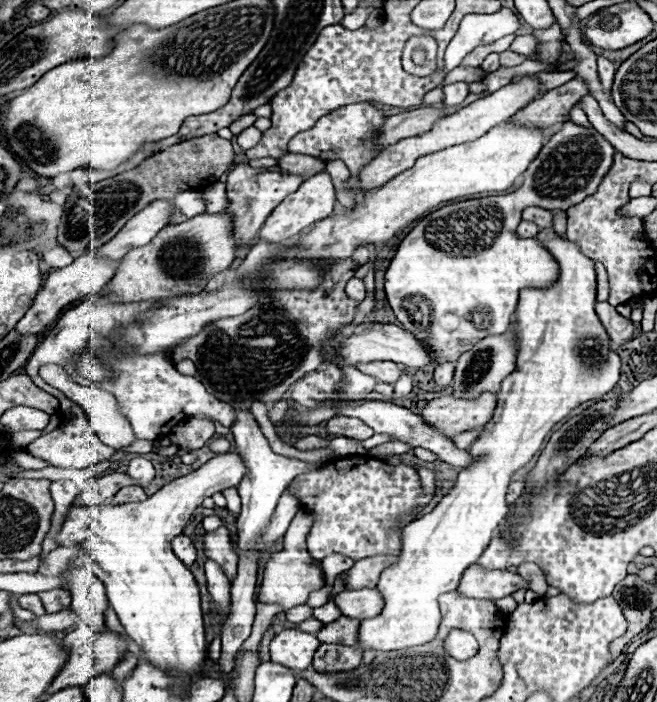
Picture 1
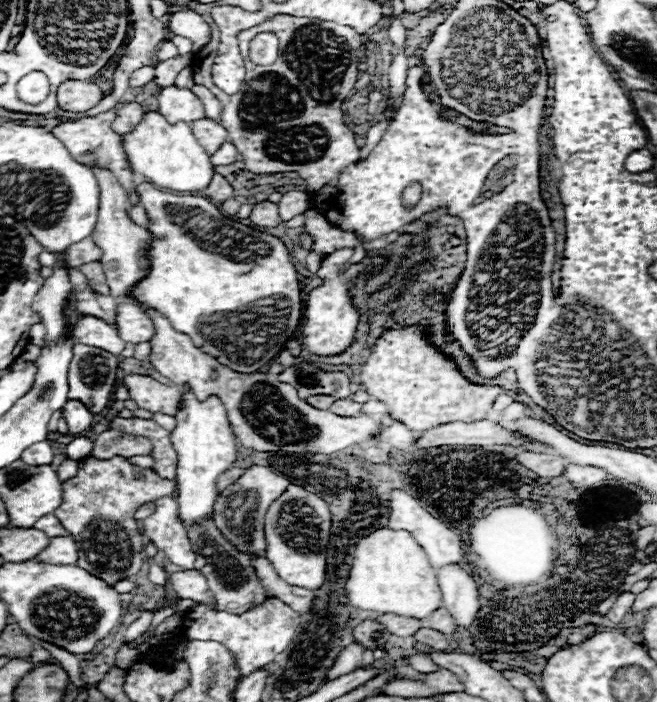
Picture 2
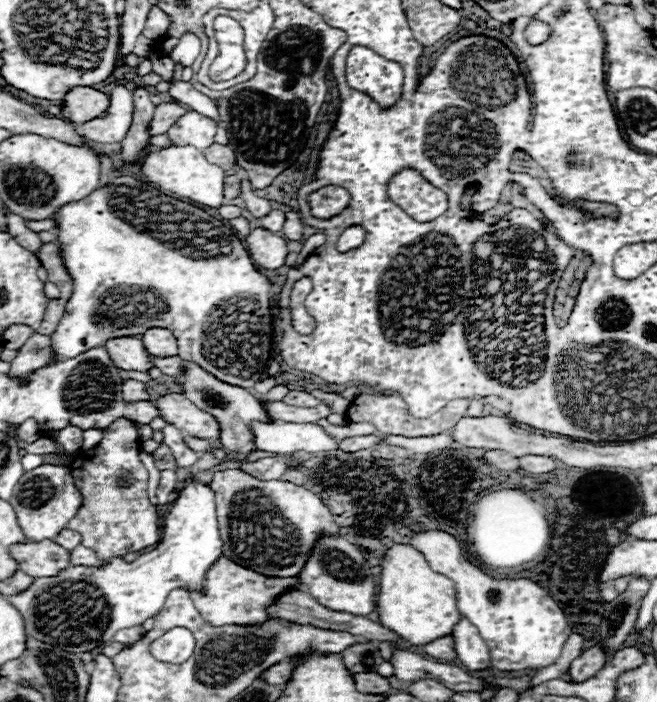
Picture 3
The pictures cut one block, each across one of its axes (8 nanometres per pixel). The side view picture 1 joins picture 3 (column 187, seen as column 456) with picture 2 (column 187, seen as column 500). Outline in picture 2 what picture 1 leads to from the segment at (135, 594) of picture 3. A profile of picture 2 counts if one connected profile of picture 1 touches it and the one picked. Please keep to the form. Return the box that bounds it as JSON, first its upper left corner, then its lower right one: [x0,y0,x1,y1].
[170,388,238,524]

